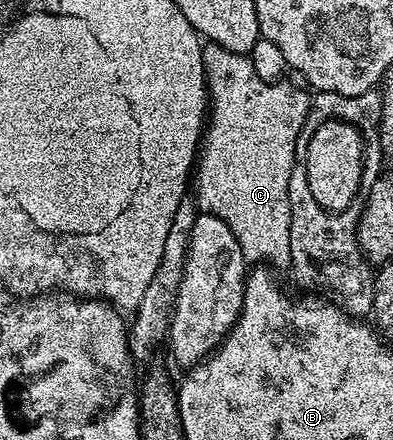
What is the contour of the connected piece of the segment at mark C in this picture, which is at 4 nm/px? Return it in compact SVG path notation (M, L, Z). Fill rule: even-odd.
M215 43L204 45L209 117L193 167L193 197L202 213L215 214L233 228L248 263L286 267L291 260L289 176L312 95L287 82L266 82L252 60Z

